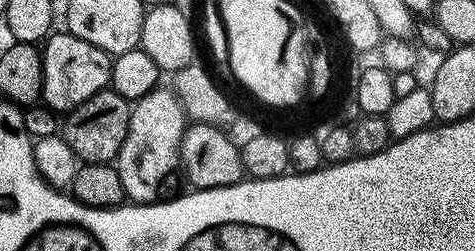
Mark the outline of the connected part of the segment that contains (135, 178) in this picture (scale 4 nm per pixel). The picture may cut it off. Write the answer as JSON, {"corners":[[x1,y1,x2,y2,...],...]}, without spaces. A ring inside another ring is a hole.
{"corners":[[159,87,133,102,124,147,120,147,116,168,124,183,126,201,136,205,152,205,169,198,180,181,182,137,188,118,178,94,170,87],[174,189,174,190,173,190]]}

